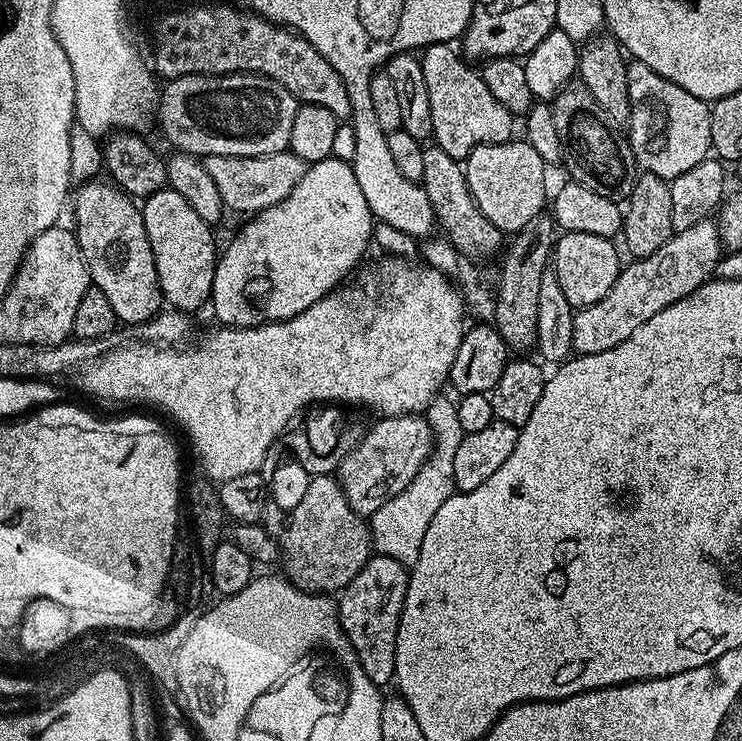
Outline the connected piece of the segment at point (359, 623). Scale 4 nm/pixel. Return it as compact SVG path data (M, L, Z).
M376 554L369 558L366 566L362 566L362 570L358 570L358 574L354 574L352 581L344 587L344 591L338 596L336 608L340 617L341 628L345 632L346 638L350 640L350 645L354 646L362 670L366 670L368 677L377 686L391 685L396 675L396 639L402 618L402 606L408 589L409 575L409 569L404 567L402 562Z

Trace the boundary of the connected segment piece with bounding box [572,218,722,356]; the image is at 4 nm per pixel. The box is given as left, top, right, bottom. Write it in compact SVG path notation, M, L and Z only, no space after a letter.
M715 219L694 222L694 226L686 226L681 232L673 231L666 246L623 265L606 298L575 313L572 352L582 356L602 354L602 350L626 342L626 338L630 338L642 322L650 322L658 310L666 310L666 306L686 298L705 284L715 273L721 255L720 229Z

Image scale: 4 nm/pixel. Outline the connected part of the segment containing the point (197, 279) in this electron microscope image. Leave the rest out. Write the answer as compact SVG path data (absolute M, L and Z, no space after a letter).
M172 188L158 190L143 201L142 211L146 222L146 238L154 250L154 266L158 270L160 295L165 305L175 311L193 314L207 305L212 298L214 270L218 259L218 244L212 237L213 229Z

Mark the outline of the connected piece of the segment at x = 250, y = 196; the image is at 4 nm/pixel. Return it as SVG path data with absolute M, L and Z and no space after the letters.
M289 151L261 156L205 156L202 163L206 174L214 178L214 186L218 186L225 209L229 213L248 212L244 214L255 214L282 202L300 181L306 167L302 158Z

